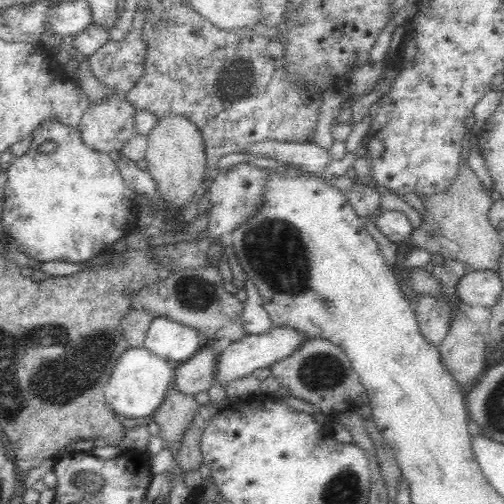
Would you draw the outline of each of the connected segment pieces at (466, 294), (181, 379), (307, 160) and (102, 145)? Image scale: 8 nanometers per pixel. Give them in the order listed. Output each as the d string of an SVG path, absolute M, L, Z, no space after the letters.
M470 271L458 282L458 299L470 306L494 307L503 292L503 281L499 273L492 271Z
M212 342L204 343L198 352L183 363L175 364L172 384L178 392L195 398L199 392L207 391L214 384L218 355L212 349Z
M268 140L250 144L242 150L252 156L274 158L294 165L305 173L317 174L323 172L326 164L331 161L329 150L320 147L313 141L306 143L282 142Z
M111 94L107 99L103 99L99 104L90 104L86 112L82 114L81 121L76 126L83 143L90 148L100 152L121 151L122 146L128 142L129 138L136 136L134 116L136 109L125 99L117 100Z

